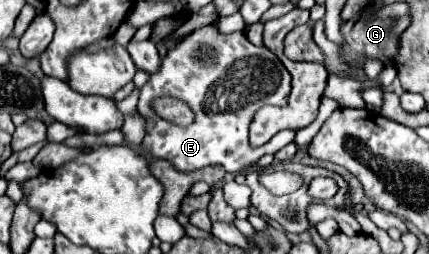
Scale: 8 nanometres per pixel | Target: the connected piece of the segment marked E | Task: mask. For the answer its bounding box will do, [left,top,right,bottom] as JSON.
[137,24,296,172]

